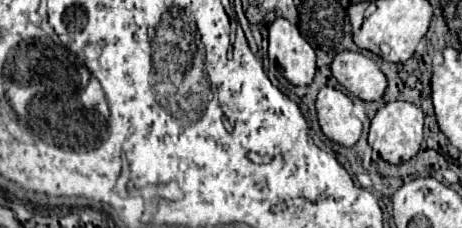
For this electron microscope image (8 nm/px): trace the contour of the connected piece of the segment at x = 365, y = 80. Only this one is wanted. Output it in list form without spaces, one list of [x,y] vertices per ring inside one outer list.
[[[343,50],[335,54],[331,72],[341,86],[361,100],[379,100],[387,86],[385,74],[379,70],[379,66],[361,52]]]

